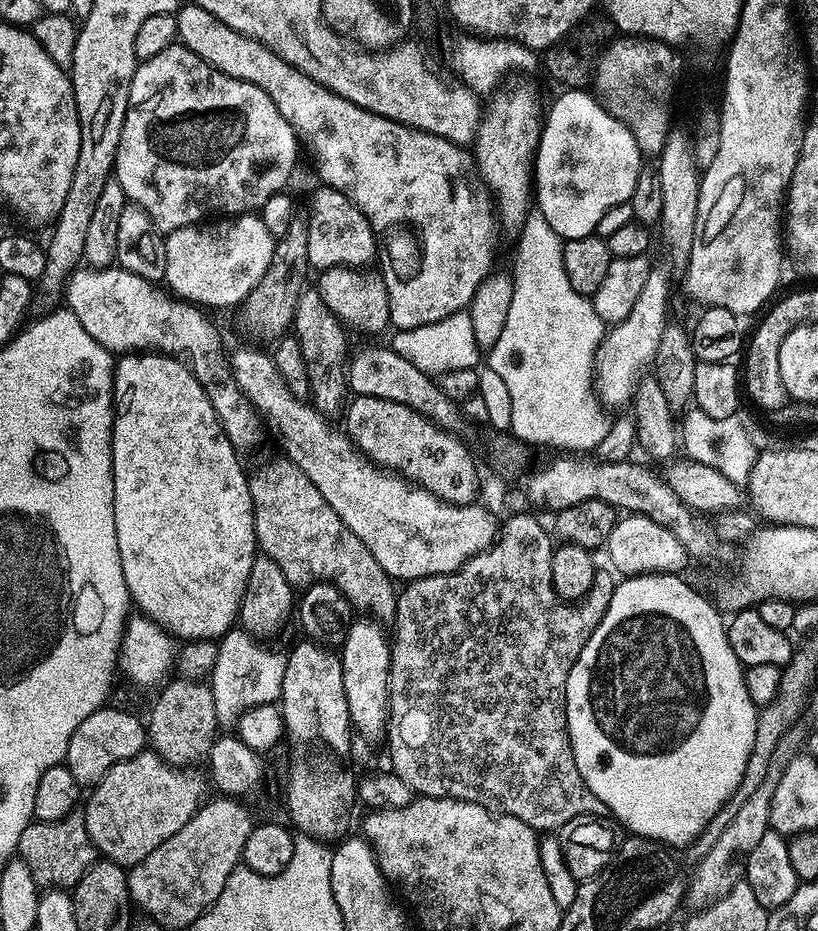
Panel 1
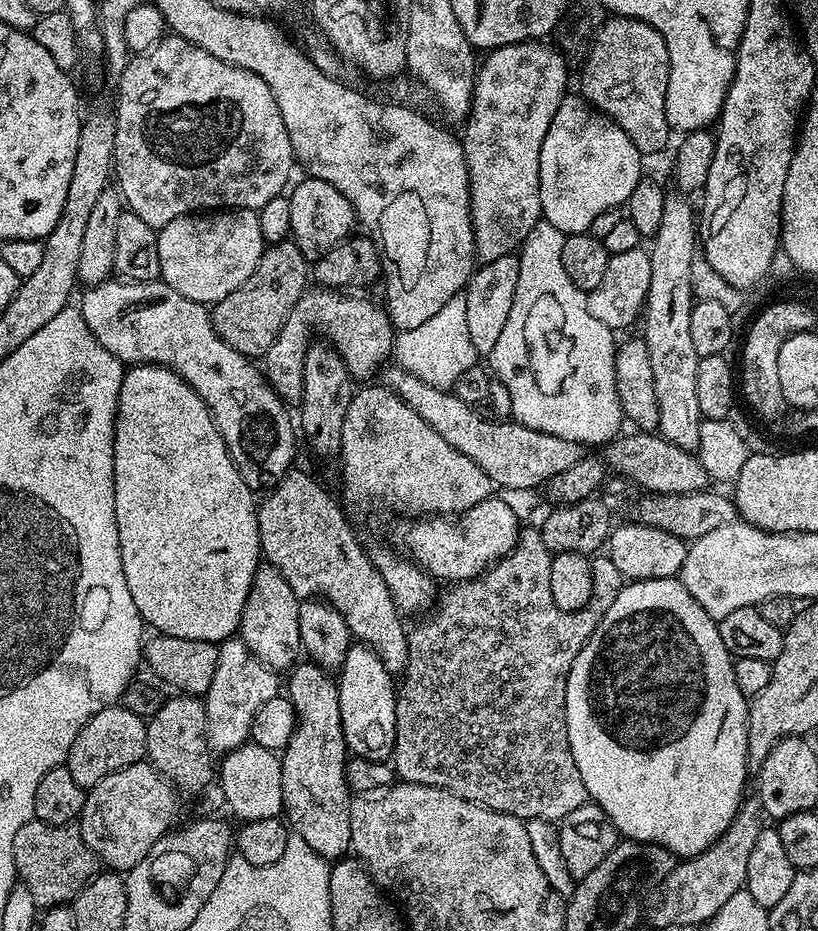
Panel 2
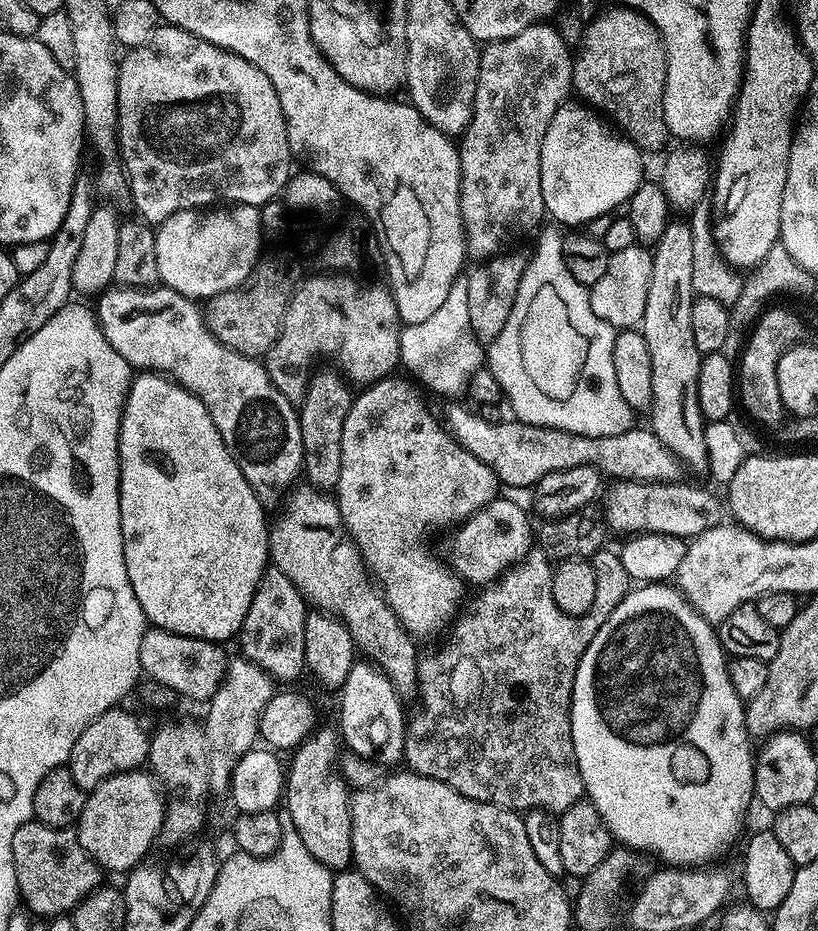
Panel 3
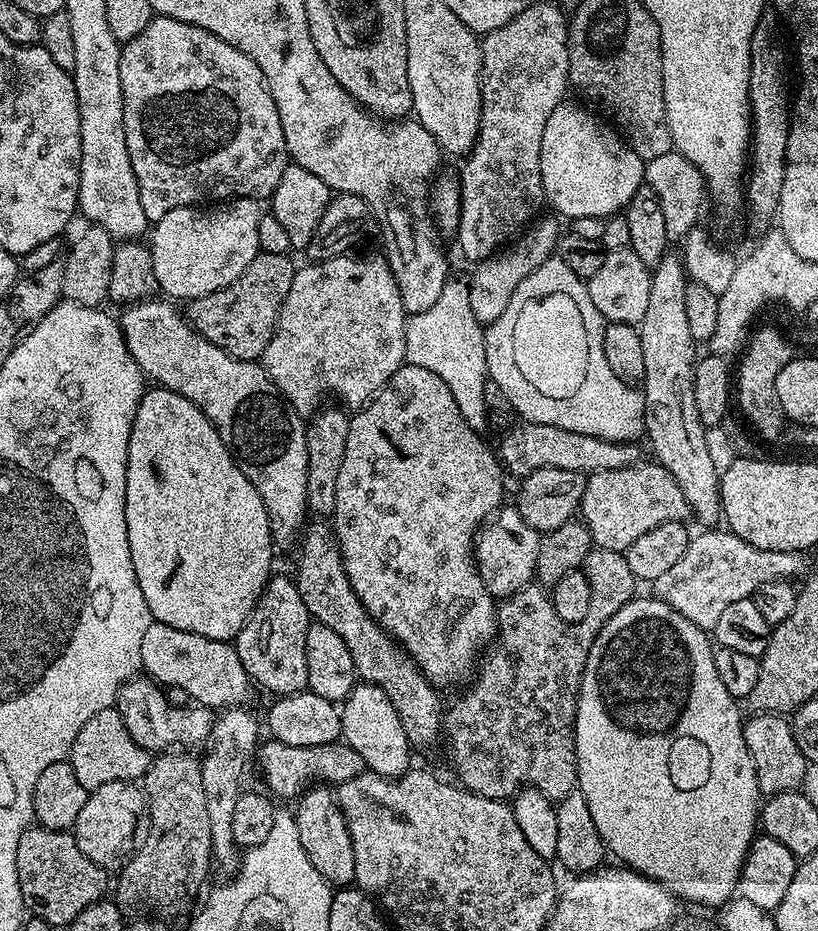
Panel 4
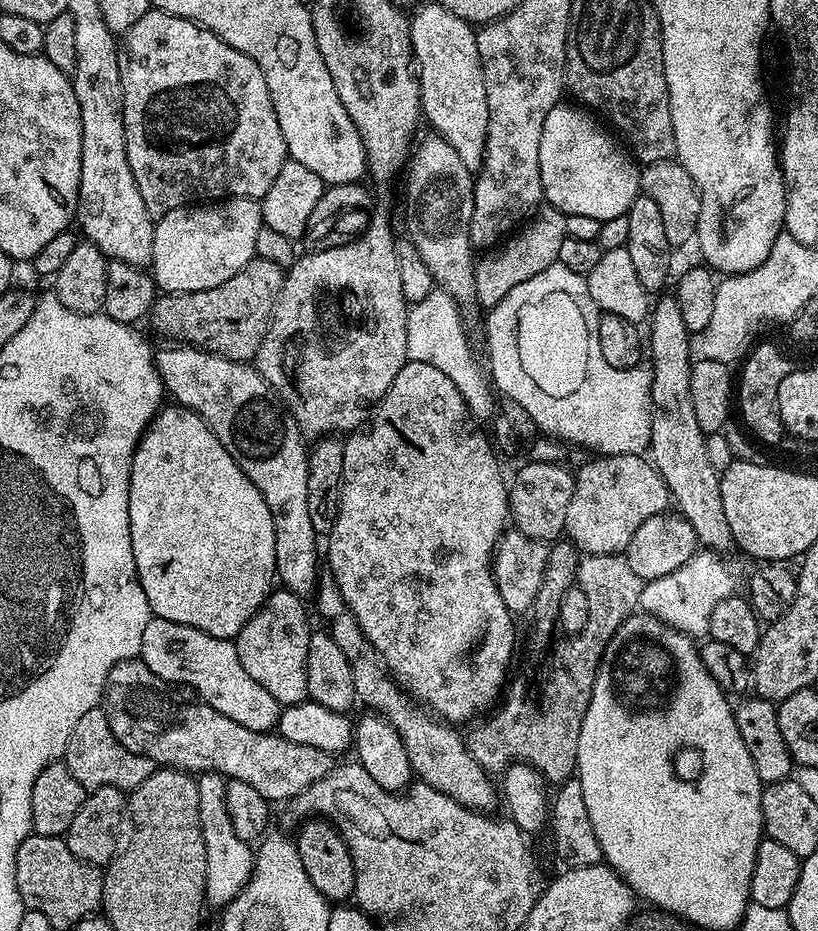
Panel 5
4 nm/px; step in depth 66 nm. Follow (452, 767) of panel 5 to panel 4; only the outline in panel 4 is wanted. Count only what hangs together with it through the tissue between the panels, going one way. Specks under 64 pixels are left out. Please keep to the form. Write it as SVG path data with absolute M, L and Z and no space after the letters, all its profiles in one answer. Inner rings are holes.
M309 523L303 529L295 549L296 589L302 594L302 602L306 602L309 617L317 624L330 626L330 630L335 630L342 642L346 642L346 650L350 650L350 658L354 658L357 677L365 684L378 686L386 694L398 713L409 745L416 749L434 743L441 735L444 713L435 685L429 683L415 660L369 614L366 606L362 606L358 594L354 594L335 531L324 525L327 523L314 523L318 524Z

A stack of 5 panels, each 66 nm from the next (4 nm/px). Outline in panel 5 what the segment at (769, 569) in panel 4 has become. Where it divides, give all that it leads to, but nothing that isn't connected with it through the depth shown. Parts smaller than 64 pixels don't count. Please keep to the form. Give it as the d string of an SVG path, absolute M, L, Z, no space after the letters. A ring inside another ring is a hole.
M697 550L689 560L682 562L682 566L678 566L678 570L670 570L670 574L662 574L662 578L645 583L640 595L640 608L690 637L707 637L714 606L718 606L722 598L730 598L738 592L736 568L724 559L728 558L719 552Z

